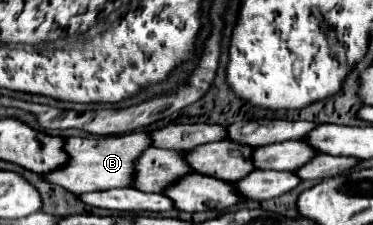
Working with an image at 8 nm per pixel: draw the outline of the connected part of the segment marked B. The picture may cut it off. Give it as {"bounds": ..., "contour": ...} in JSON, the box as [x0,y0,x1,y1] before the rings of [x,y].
{"bounds":[46,132,152,194],"contour":[[[128,132],[120,136],[86,136],[86,138],[68,138],[66,152],[70,154],[70,162],[62,170],[54,170],[46,174],[46,180],[58,184],[74,194],[94,192],[94,190],[110,190],[110,188],[124,188],[134,184],[134,162],[140,158],[142,150],[152,146],[150,132]]]}

